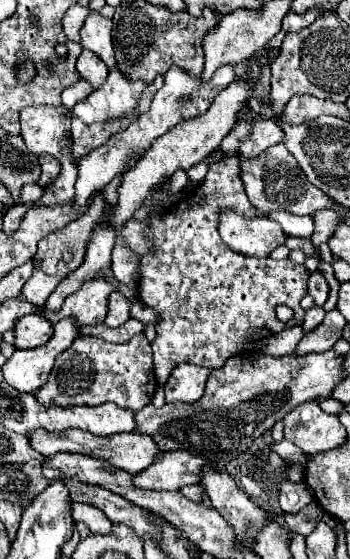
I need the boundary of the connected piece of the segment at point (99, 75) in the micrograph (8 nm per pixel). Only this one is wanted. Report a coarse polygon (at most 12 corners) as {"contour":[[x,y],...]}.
{"contour":[[91,53],[77,59],[81,79],[99,89],[107,79],[107,67]]}

